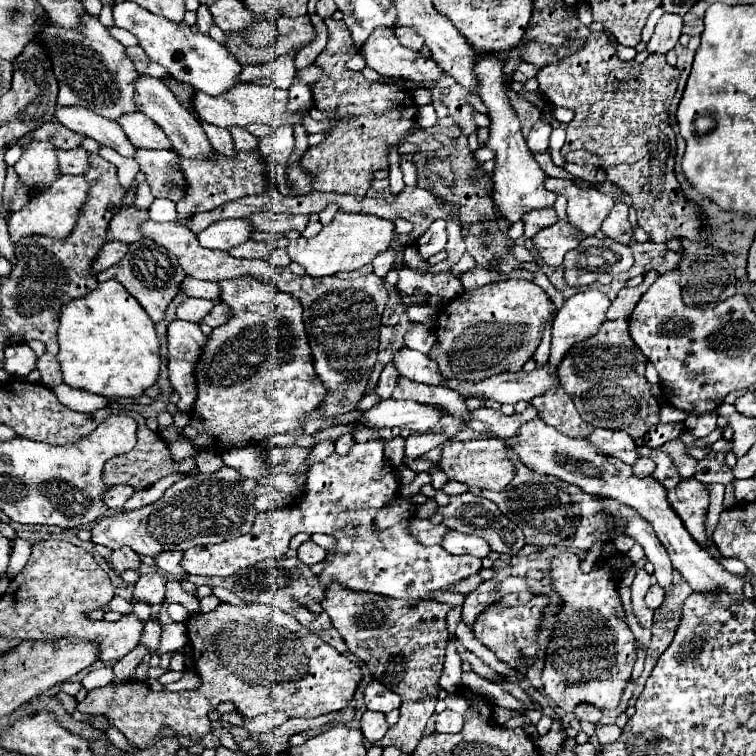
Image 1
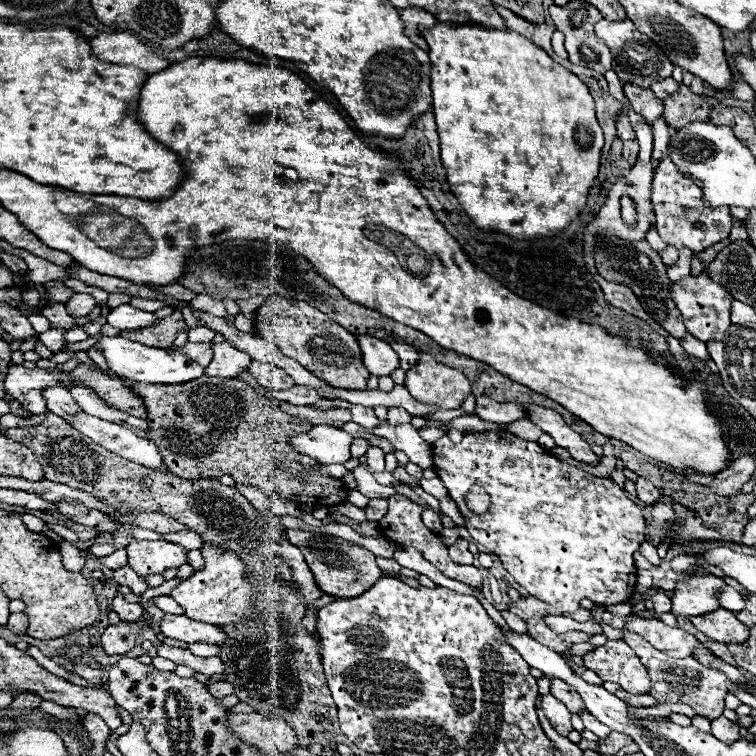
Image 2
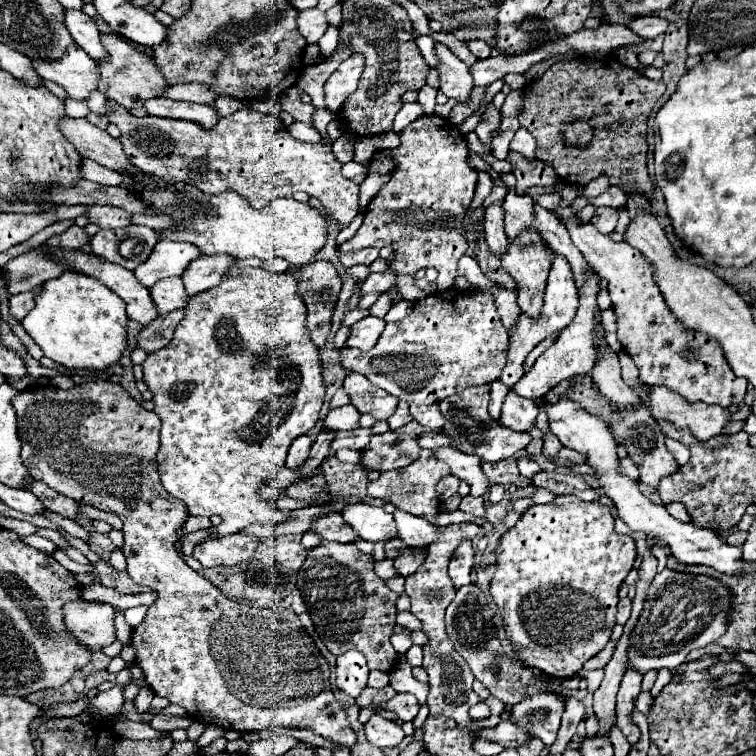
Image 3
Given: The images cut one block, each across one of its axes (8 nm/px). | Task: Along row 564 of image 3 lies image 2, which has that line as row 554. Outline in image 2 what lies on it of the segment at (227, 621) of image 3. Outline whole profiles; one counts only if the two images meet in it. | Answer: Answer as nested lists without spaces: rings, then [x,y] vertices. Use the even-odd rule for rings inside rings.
[[[132,540],[126,552],[130,568],[140,576],[162,574],[168,568],[188,564],[188,550],[166,540]]]

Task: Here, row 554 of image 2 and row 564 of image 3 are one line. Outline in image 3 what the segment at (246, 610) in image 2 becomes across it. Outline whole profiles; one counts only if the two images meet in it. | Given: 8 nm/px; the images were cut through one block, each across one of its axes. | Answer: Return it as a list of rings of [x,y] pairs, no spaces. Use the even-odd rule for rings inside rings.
[[[242,532],[216,538],[216,540],[204,540],[194,548],[194,558],[204,568],[214,566],[236,566],[244,560],[250,560],[262,540],[256,536],[246,536]]]

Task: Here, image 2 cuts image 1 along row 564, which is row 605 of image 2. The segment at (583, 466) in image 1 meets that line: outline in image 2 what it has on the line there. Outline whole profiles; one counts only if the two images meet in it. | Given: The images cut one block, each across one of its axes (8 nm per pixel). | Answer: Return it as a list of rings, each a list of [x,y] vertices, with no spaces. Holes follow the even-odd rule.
[[[680,576],[674,586],[672,596],[672,614],[676,616],[700,616],[720,608],[718,590],[726,588],[726,582],[718,576],[700,576],[686,578]]]

